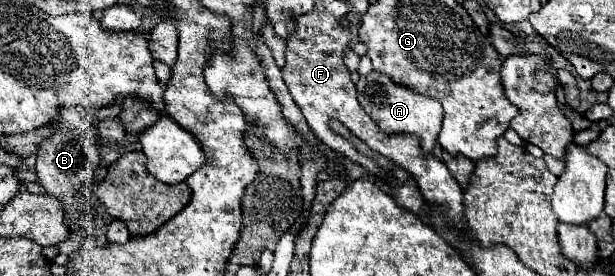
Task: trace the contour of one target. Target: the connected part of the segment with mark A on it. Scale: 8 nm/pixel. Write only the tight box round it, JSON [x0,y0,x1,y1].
[356,71,442,153]

